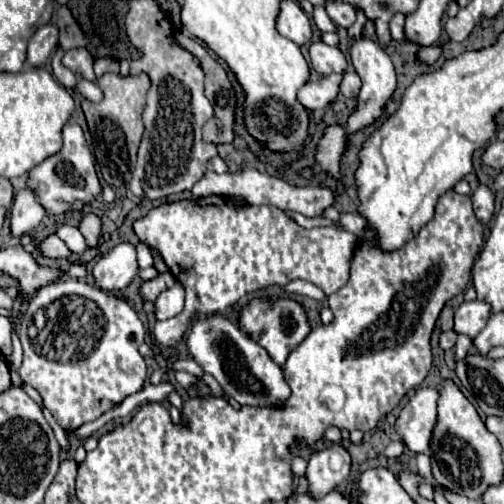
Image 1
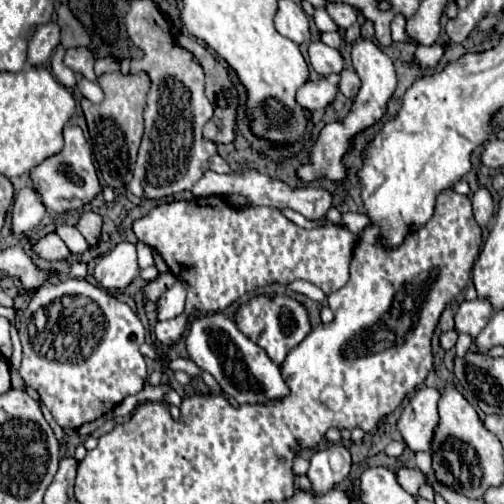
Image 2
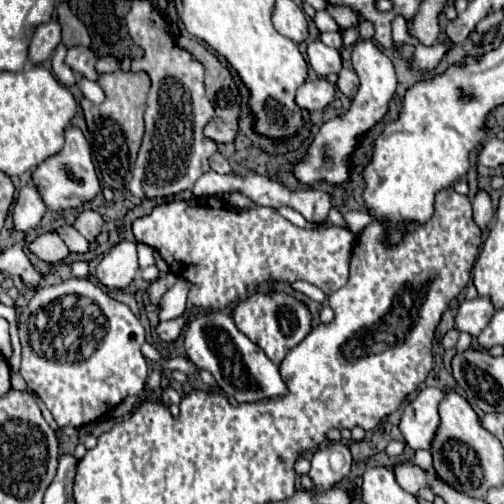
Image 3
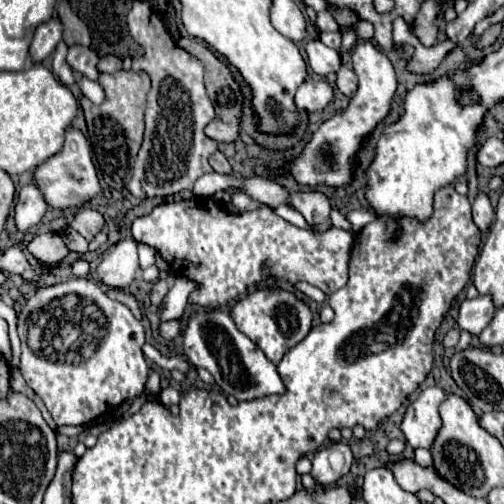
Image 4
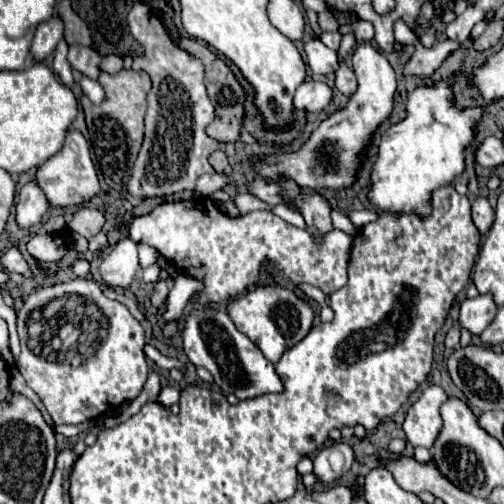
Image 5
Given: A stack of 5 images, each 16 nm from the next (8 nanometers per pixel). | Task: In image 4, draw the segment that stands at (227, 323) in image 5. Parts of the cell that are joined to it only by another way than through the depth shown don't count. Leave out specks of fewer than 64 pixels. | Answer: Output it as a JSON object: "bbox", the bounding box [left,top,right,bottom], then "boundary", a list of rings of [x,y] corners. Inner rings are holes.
{"bbox":[184,310,286,402],"boundary":[[[198,310],[190,314],[184,330],[184,346],[188,360],[196,368],[206,368],[214,376],[220,390],[234,396],[238,402],[286,392],[276,364],[272,364],[264,352],[236,328],[228,312],[224,314],[222,310]]]}

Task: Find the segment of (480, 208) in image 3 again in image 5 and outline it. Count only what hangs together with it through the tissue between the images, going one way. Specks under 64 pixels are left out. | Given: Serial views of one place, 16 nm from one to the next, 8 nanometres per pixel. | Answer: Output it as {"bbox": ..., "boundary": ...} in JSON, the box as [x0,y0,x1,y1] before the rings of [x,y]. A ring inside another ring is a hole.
{"bbox":[472,196,494,234],"boundary":[[[478,196],[472,204],[472,220],[476,224],[476,228],[486,234],[494,222],[494,208],[490,206],[486,196]]]}

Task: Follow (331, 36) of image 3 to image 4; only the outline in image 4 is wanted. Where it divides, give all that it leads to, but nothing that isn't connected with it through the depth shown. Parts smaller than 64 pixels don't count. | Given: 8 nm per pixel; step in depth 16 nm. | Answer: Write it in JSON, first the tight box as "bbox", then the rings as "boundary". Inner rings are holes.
{"bbox":[319,32,342,50],"boundary":[[[322,32],[319,39],[326,44],[326,46],[339,50],[342,42],[342,34],[338,32]]]}

